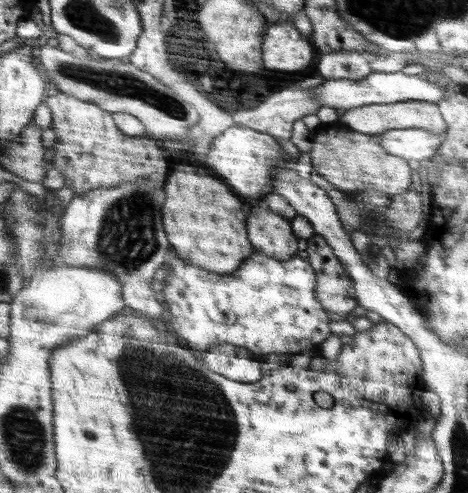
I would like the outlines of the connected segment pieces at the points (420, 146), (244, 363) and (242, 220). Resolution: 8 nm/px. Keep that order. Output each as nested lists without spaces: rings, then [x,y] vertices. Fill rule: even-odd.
[[[392,129],[378,133],[380,146],[404,160],[431,159],[444,141],[446,133],[434,134],[422,129]]]
[[[226,344],[217,347],[206,356],[206,363],[212,370],[224,374],[238,382],[255,383],[263,377],[260,371],[260,359],[254,358],[244,347]]]
[[[184,164],[168,180],[164,222],[176,252],[192,264],[218,274],[232,274],[254,252],[246,238],[246,214],[232,190],[206,168]]]

